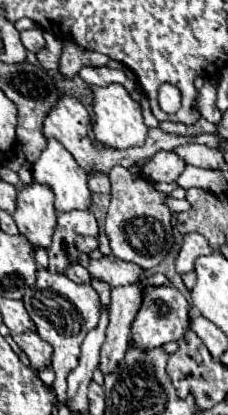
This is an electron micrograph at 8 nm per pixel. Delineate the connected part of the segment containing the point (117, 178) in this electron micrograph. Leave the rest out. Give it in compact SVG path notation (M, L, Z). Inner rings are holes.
M114 166L108 174L112 182L110 206L106 214L104 232L110 241L114 256L128 262L135 262L142 268L158 266L174 246L174 226L172 226L172 210L164 204L168 194L154 190L152 182L144 176L134 176L124 166ZM138 218L138 224L130 224L130 220Z

